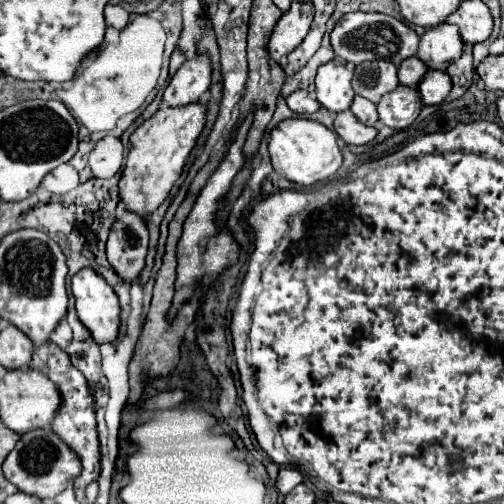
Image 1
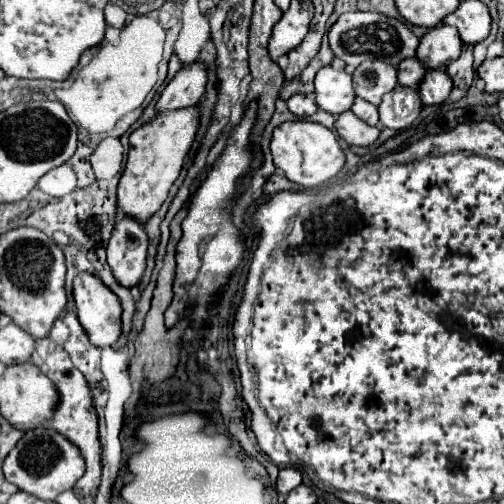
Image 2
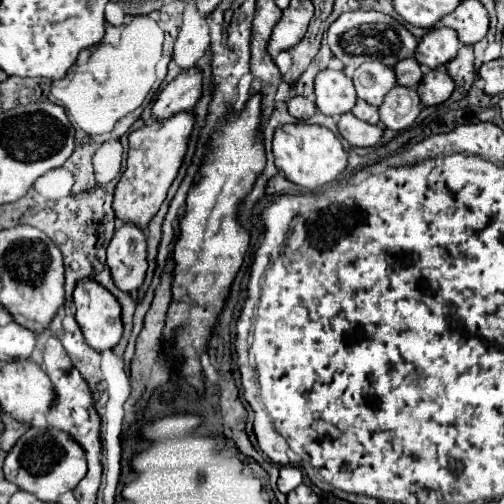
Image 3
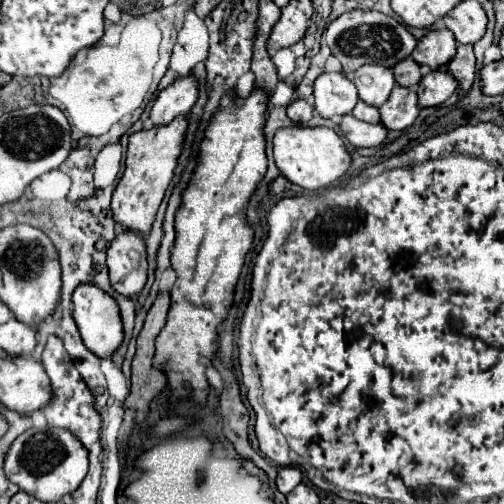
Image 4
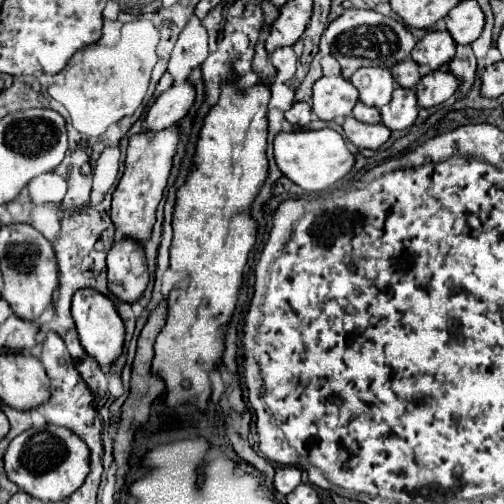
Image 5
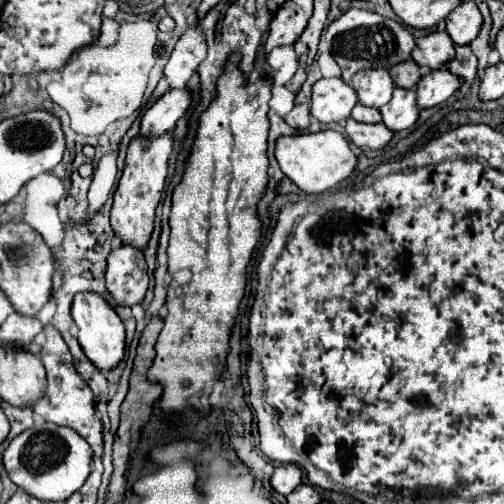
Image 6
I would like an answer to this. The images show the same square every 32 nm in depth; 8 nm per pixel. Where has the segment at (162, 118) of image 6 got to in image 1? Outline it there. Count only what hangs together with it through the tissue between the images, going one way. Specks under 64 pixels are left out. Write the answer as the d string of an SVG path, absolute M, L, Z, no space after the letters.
M196 54L192 60L186 60L164 90L162 102L168 106L186 106L198 102L210 88L212 64L208 54Z

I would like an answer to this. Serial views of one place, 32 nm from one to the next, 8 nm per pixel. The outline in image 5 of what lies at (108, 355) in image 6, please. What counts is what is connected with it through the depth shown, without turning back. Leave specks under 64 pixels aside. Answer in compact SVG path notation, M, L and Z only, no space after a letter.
M94 288L78 290L72 298L72 318L76 322L82 346L100 364L112 364L120 356L122 344L124 344L124 324L116 312L114 302L108 296L104 296L102 292L96 292Z

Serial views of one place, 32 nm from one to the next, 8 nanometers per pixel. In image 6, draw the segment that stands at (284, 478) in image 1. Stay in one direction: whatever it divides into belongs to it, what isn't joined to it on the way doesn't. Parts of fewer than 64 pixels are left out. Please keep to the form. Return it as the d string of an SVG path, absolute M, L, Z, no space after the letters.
M280 464L274 470L274 476L270 480L272 488L284 496L288 496L298 484L302 482L302 470L296 464Z

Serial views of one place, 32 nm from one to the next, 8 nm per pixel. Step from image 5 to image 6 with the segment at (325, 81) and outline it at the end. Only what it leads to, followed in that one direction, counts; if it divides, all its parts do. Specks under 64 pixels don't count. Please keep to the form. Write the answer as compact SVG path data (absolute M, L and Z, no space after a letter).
M320 78L312 86L310 112L324 124L344 122L356 102L356 90L348 86L342 78Z

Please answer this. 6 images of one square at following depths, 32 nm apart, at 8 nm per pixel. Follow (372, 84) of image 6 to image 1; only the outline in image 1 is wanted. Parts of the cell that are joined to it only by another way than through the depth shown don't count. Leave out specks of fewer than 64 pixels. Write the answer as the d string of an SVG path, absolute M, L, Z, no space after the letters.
M372 60L356 64L352 86L354 92L378 104L386 92L392 92L398 82L398 68L390 60Z

